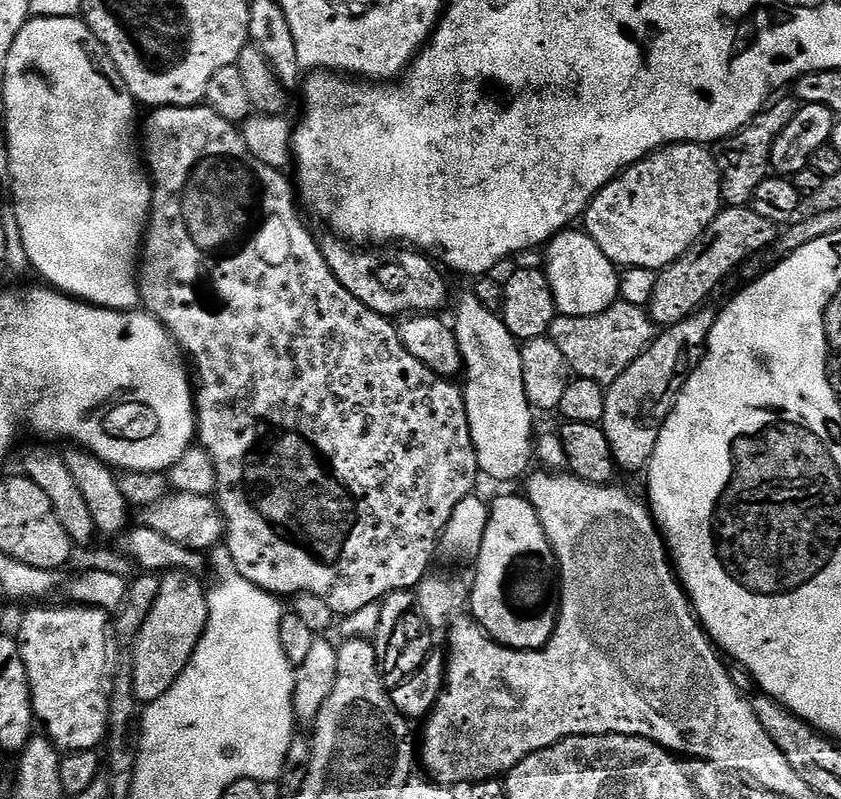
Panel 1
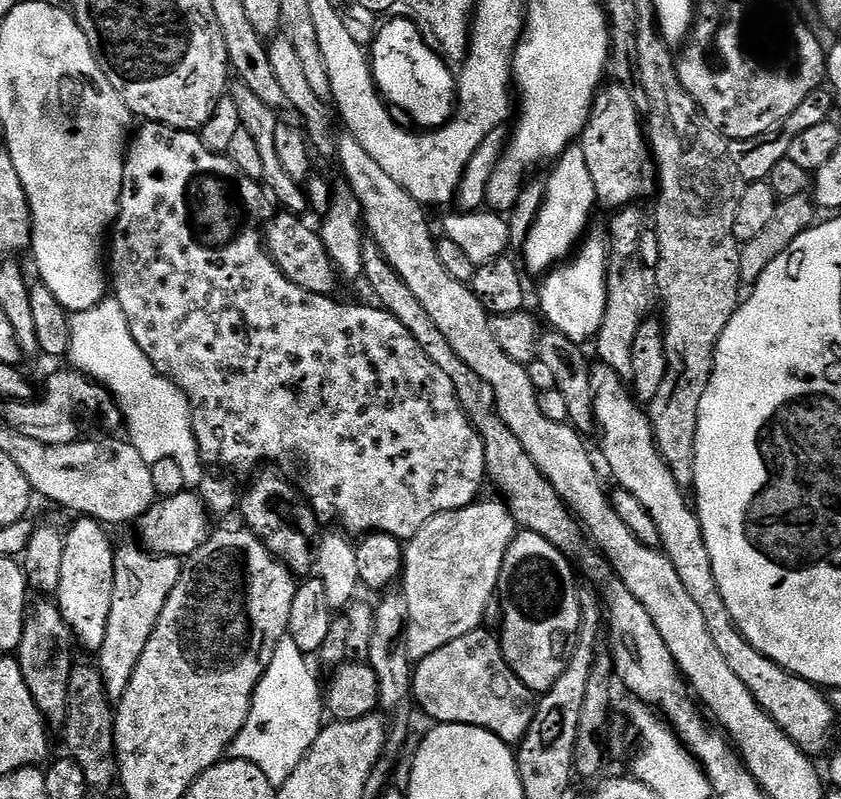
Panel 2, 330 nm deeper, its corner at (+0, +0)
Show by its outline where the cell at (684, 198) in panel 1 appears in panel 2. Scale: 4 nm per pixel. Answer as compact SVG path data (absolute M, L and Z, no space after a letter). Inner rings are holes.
M605 83L592 102L592 115L578 141L586 154L590 178L594 178L596 199L608 210L635 205L643 196L651 197L658 181L642 120L636 117L636 104L624 88Z

